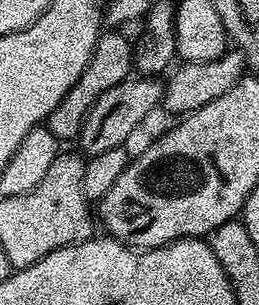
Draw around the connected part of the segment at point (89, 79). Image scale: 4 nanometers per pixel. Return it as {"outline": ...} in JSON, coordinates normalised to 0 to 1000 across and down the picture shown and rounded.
{"outline":[[[436,92],[409,95],[394,108],[367,144],[359,180],[320,249],[305,249],[305,262],[290,262],[274,302],[259,302],[259,315],[243,315],[243,328],[228,328],[220,351],[189,370],[181,410],[189,430],[220,449],[224,469],[251,472],[263,452],[293,456],[313,436],[313,410],[324,407],[367,328],[382,328],[382,315],[394,315],[398,302],[413,302],[421,289],[436,289],[517,239],[521,151],[510,151],[467,111],[479,108]]]}

